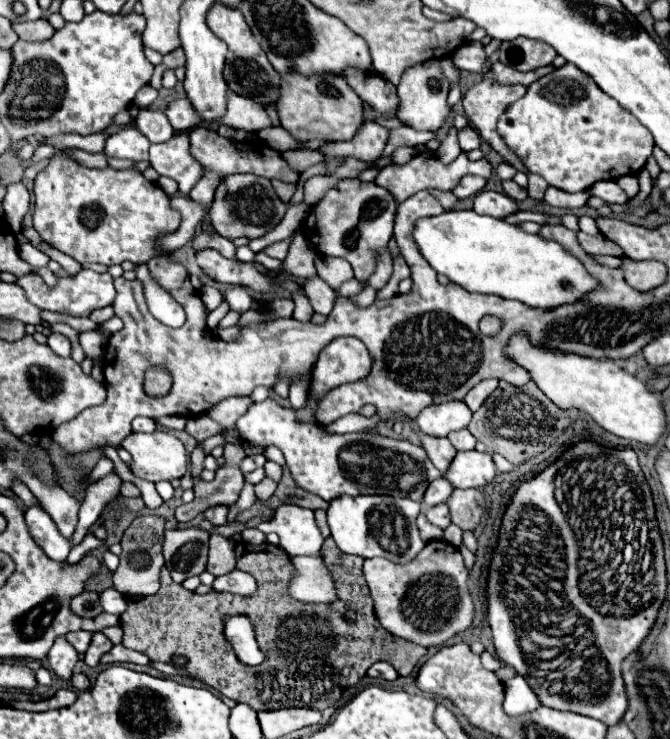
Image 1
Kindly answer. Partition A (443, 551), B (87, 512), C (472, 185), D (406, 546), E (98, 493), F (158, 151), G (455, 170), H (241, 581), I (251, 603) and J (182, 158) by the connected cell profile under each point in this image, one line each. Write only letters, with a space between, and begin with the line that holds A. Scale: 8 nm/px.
A
B E
C
D
F J
G
H
I

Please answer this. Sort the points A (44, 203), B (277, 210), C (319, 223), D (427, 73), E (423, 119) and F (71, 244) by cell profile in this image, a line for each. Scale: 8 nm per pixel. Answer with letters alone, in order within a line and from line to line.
A F
B
C
D E

